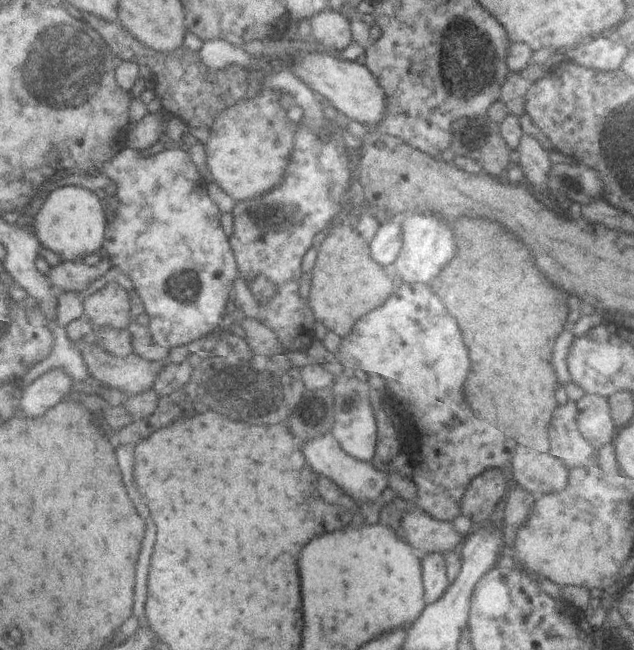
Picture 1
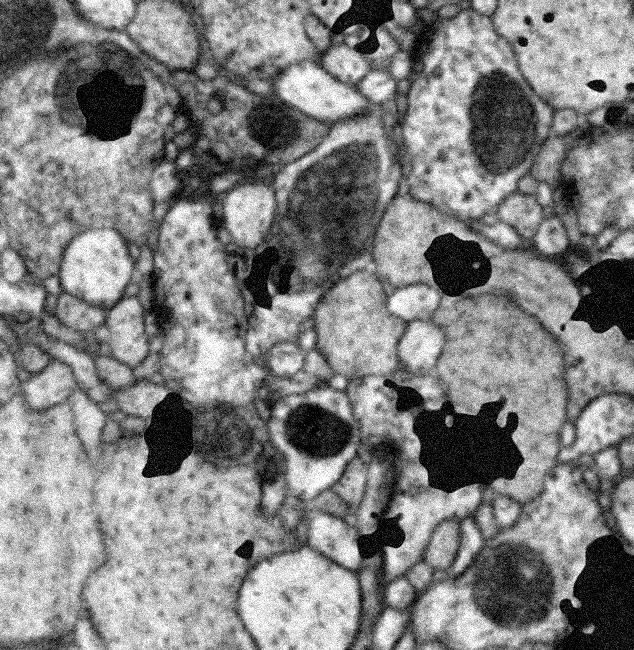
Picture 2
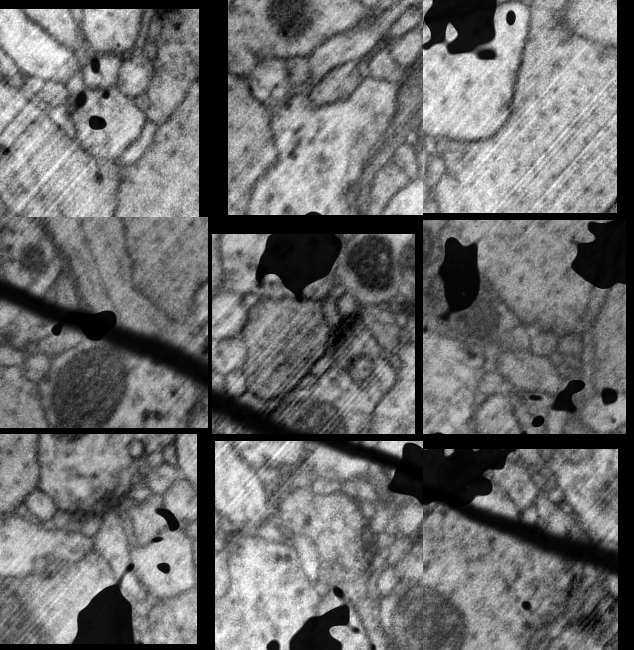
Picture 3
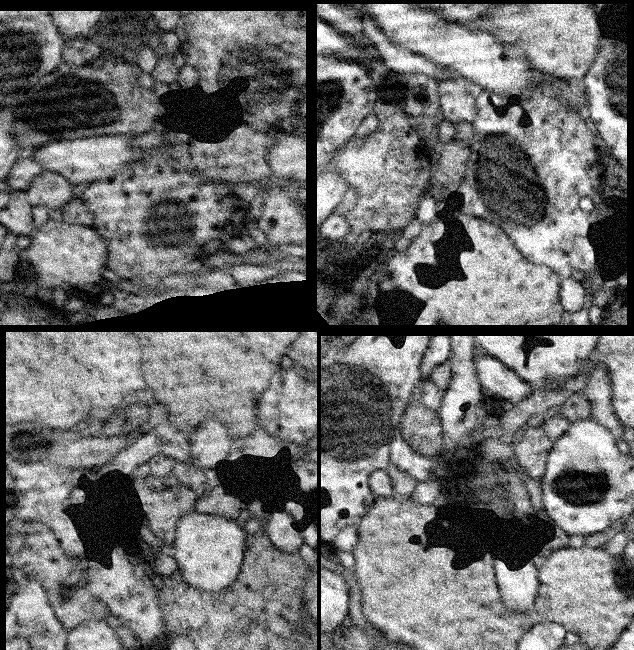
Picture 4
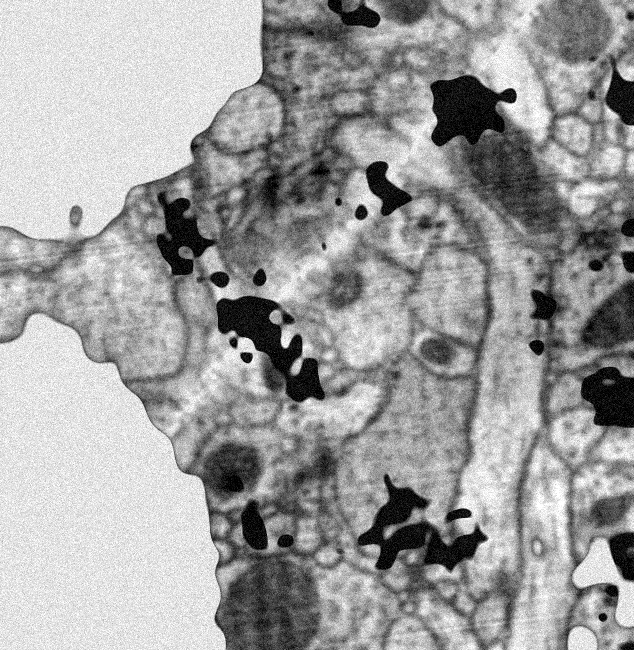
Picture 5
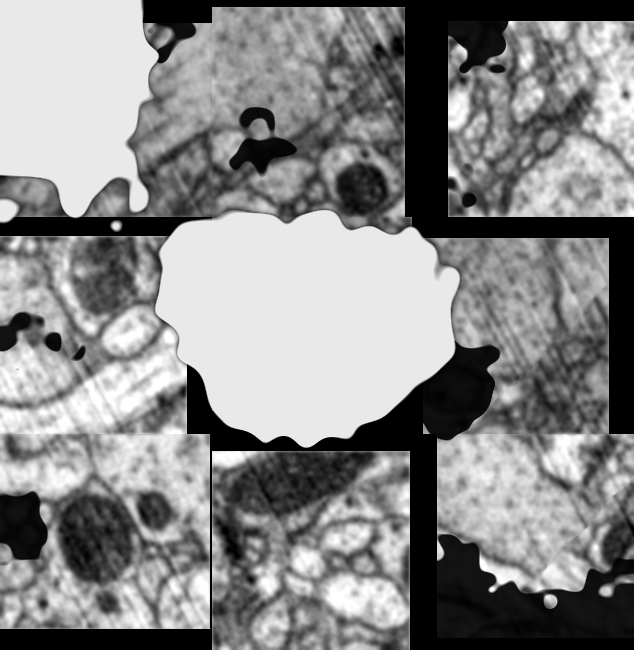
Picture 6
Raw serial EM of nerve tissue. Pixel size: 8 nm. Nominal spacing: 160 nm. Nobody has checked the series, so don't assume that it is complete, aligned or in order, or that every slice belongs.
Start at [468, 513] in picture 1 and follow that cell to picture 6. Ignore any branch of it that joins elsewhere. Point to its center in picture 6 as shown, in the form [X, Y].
[12, 569]

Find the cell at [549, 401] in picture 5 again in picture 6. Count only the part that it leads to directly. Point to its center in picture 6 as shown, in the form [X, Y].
[556, 29]

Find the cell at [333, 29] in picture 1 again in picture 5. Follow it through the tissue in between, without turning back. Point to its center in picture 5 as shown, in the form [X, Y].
[573, 134]

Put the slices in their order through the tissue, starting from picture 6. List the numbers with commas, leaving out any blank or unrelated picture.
6, 5, 4, 2, 3, 1

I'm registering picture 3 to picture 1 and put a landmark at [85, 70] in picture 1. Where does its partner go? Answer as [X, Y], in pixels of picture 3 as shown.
[422, 611]

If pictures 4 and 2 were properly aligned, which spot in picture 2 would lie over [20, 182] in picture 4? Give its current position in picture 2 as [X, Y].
[362, 77]

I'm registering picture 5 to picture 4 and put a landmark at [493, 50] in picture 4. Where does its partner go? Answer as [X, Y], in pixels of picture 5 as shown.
[504, 367]

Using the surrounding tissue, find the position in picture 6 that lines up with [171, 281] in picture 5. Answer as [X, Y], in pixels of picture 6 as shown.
[501, 373]

